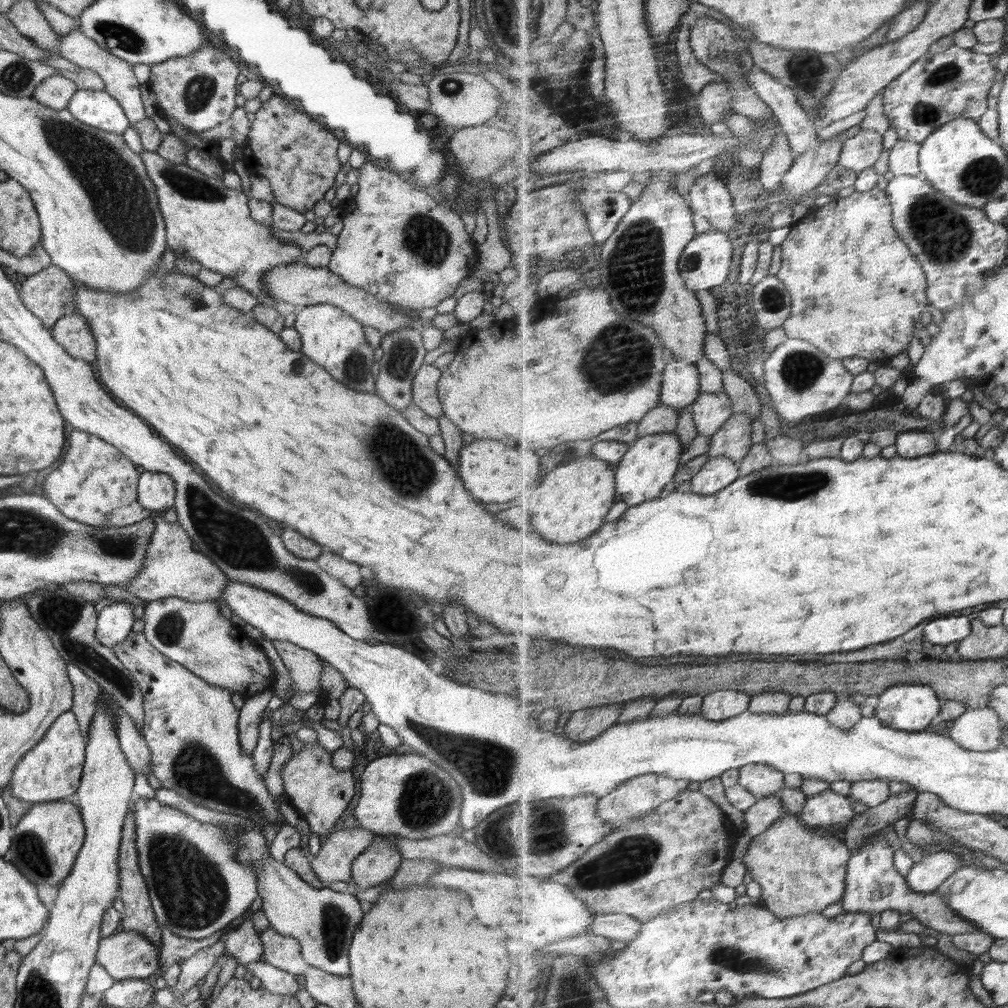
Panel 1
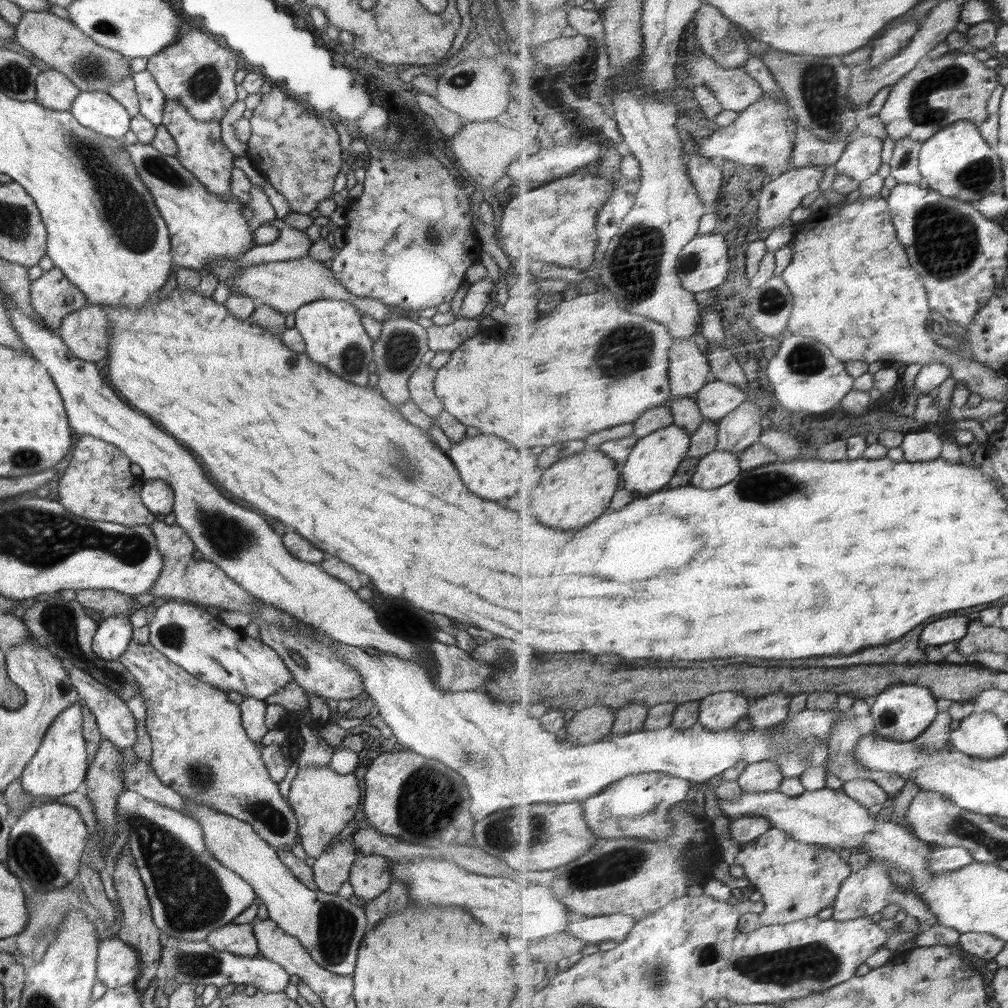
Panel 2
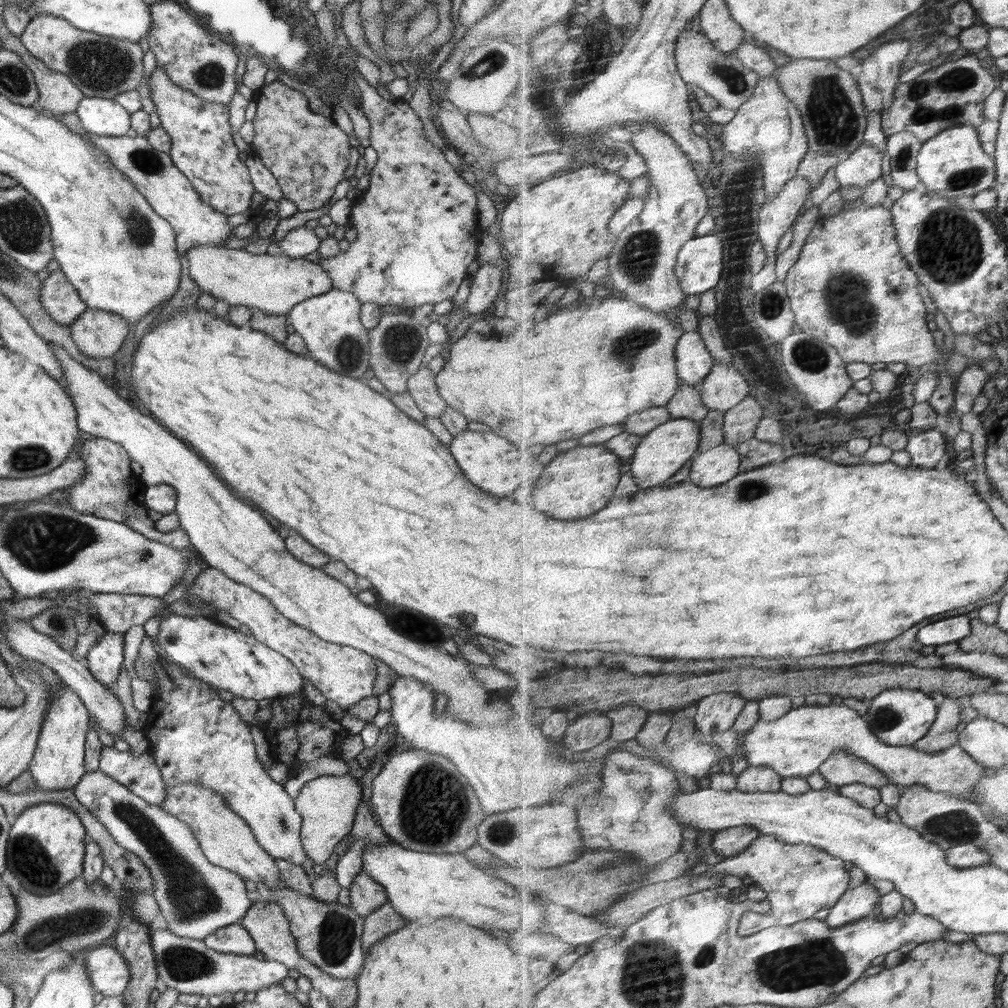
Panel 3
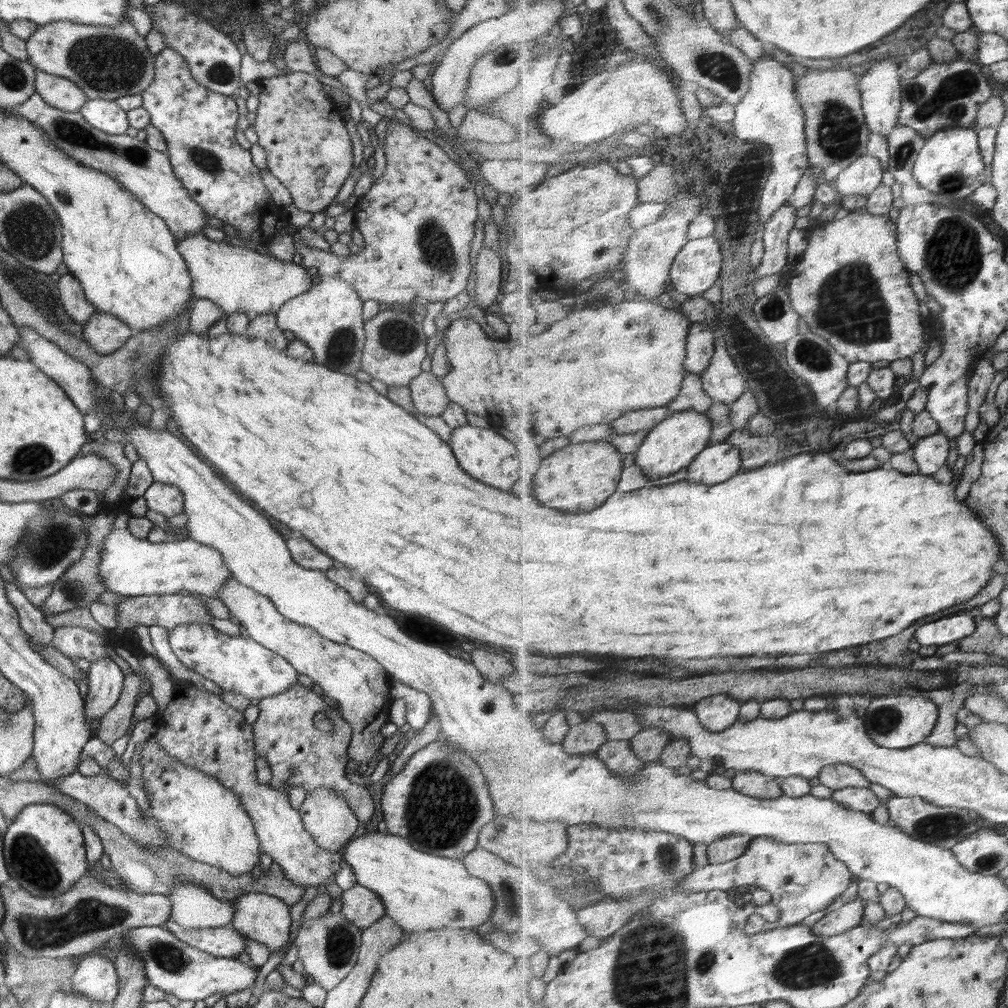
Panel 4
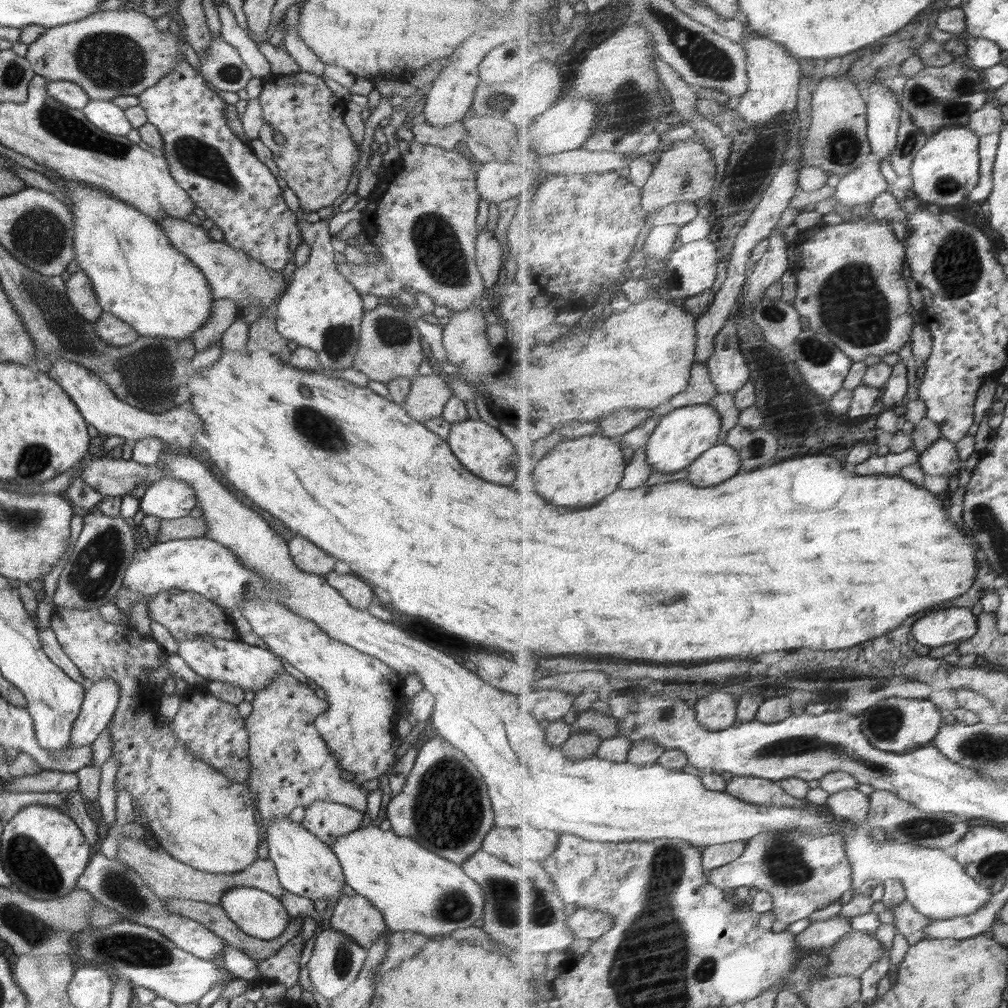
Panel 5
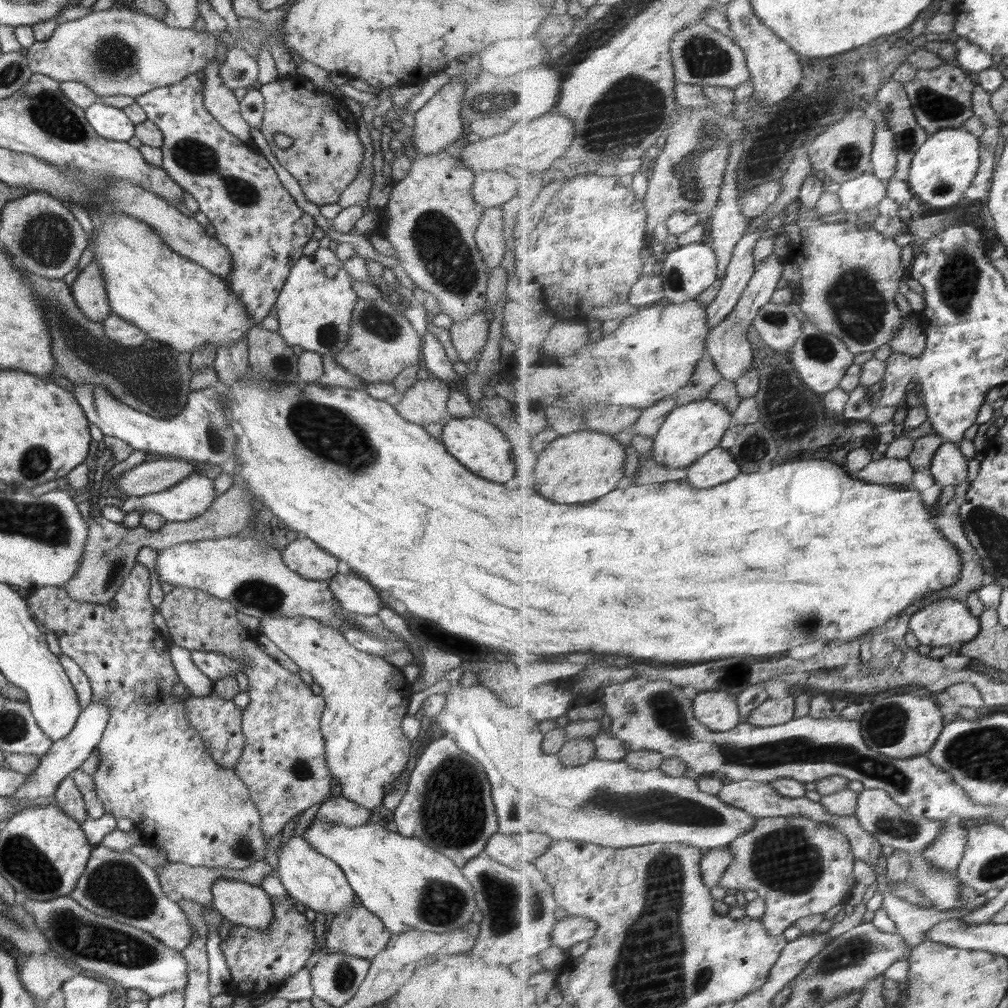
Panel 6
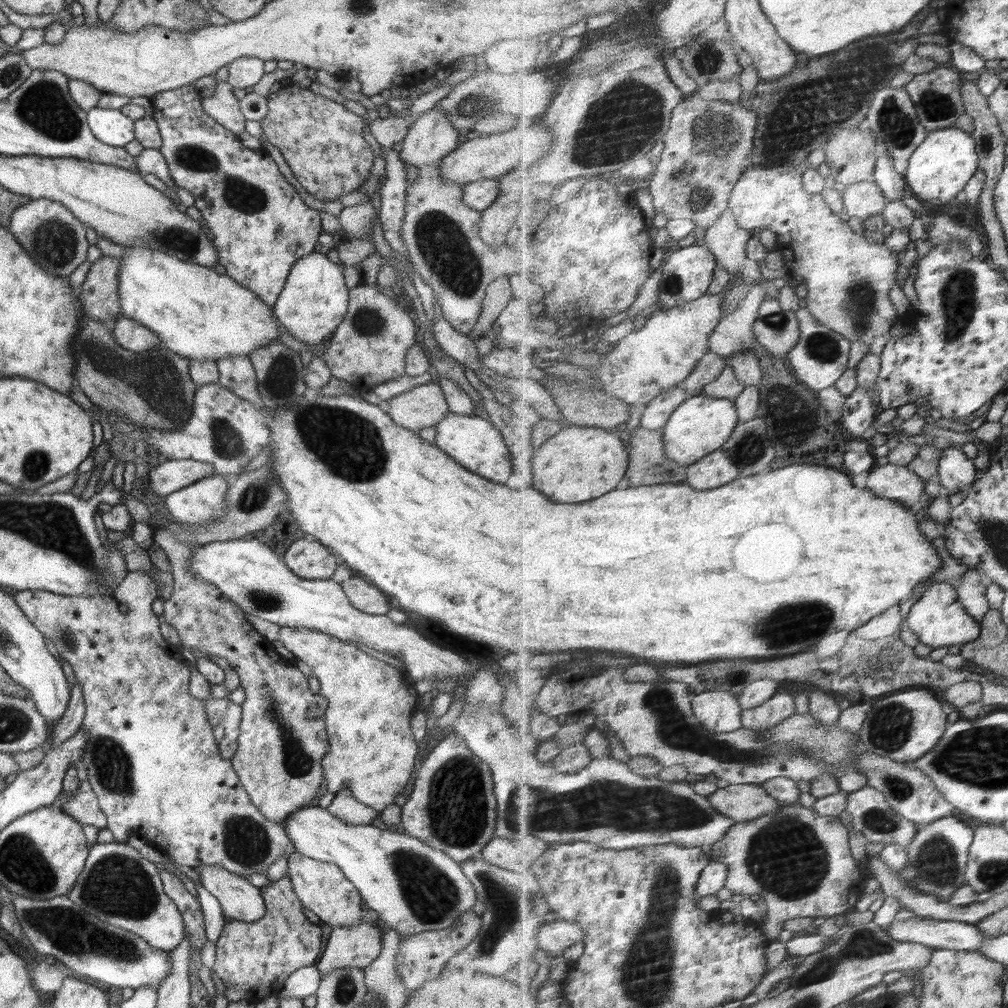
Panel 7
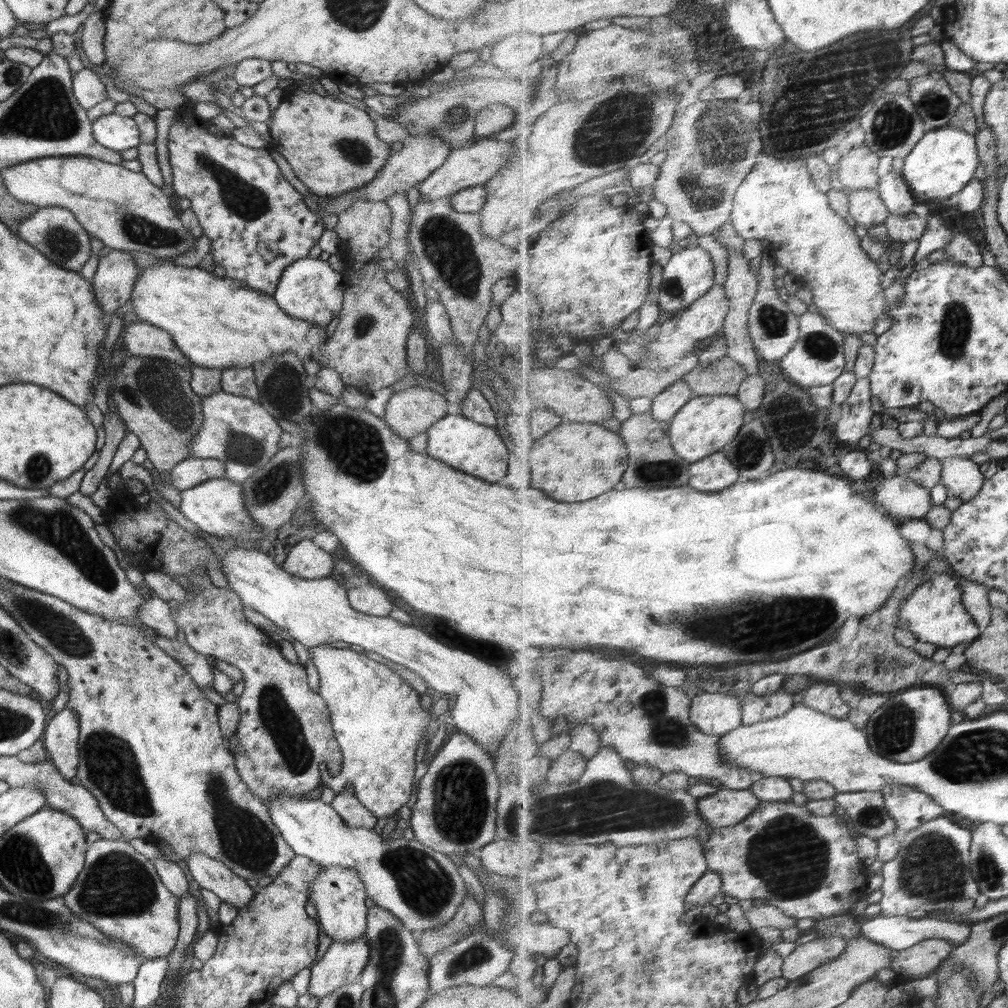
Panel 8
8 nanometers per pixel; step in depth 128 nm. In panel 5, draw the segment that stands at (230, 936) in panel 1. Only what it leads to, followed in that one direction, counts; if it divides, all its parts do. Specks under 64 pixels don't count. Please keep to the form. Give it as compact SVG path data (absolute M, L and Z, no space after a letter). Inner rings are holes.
M96 854L90 860L84 873L78 878L76 889L82 889L90 893L100 905L108 907L116 913L120 913L126 921L140 926L156 929L162 936L174 942L178 948L202 958L204 960L213 960L216 955L224 956L224 939L216 936L216 933L210 932L204 925L184 917L183 915L170 914L164 908L164 901L161 901L150 888L148 884L128 866L124 866L118 858L106 858L102 854Z

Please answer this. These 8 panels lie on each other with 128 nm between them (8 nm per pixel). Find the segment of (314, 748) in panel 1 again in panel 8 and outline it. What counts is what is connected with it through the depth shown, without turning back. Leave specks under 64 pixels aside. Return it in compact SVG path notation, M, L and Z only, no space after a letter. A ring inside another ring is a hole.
M351 786L336 794L331 805L349 827L373 829L377 822L377 818L356 798Z

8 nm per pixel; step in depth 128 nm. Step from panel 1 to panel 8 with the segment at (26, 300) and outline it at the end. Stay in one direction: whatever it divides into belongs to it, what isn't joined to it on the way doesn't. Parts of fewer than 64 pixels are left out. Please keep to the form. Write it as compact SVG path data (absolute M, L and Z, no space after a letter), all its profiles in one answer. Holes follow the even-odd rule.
M112 249L109 254L100 257L91 283L104 314L110 315L126 304L138 275L136 263L128 250Z

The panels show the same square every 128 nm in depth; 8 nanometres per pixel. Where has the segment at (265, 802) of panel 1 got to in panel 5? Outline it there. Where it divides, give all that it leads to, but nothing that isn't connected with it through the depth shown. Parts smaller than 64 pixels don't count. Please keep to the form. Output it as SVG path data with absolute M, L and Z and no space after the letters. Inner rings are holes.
M208 692L182 696L178 713L169 725L176 740L186 745L196 758L208 763L231 781L247 786L249 734L237 705L220 700ZM289 814L275 818L267 826L265 843L269 848L269 860L275 865L279 883L286 892L298 896L306 896L310 900L326 899L342 896L345 877L338 857L332 853L332 848L303 827L302 823L292 823Z

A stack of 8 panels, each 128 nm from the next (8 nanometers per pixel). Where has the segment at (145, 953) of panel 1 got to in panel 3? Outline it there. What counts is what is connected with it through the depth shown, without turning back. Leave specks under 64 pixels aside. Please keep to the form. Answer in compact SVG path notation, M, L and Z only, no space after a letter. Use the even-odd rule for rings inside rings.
M100 945L86 954L85 968L95 986L104 997L121 996L130 982L129 966L121 954L107 945Z

